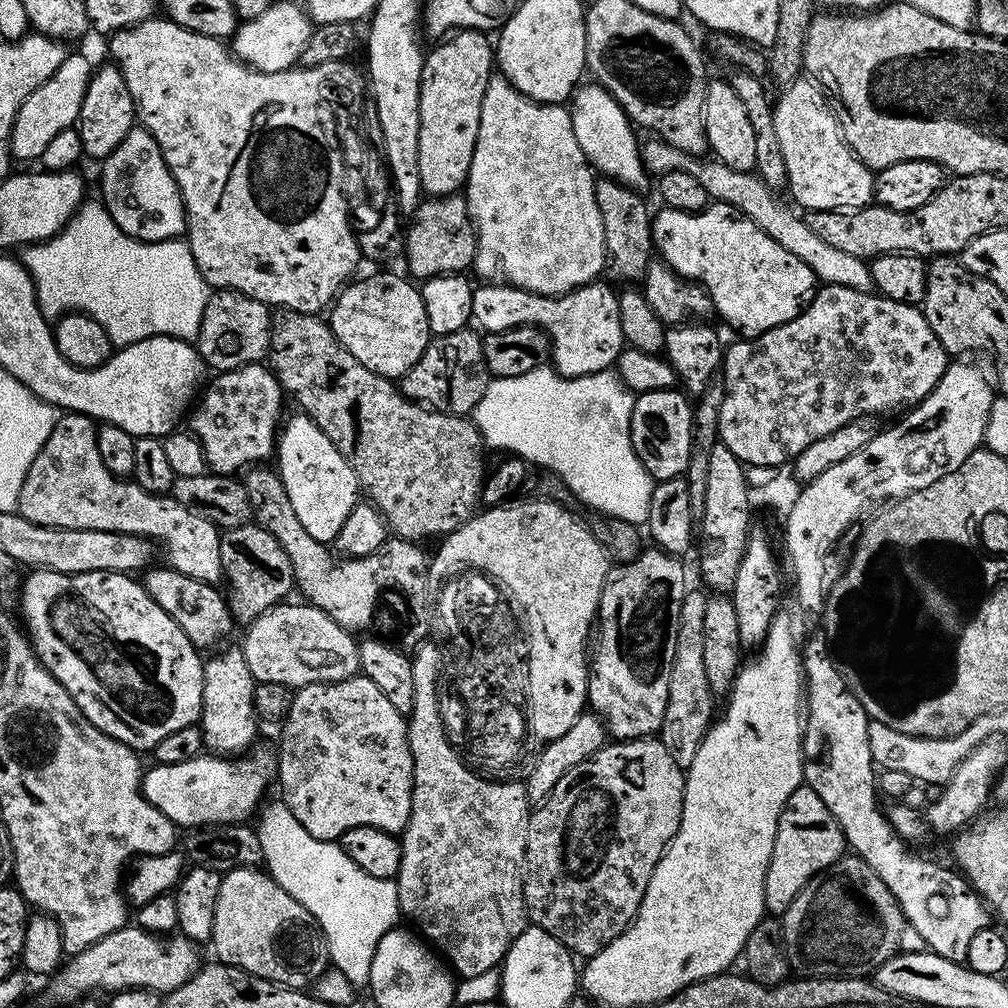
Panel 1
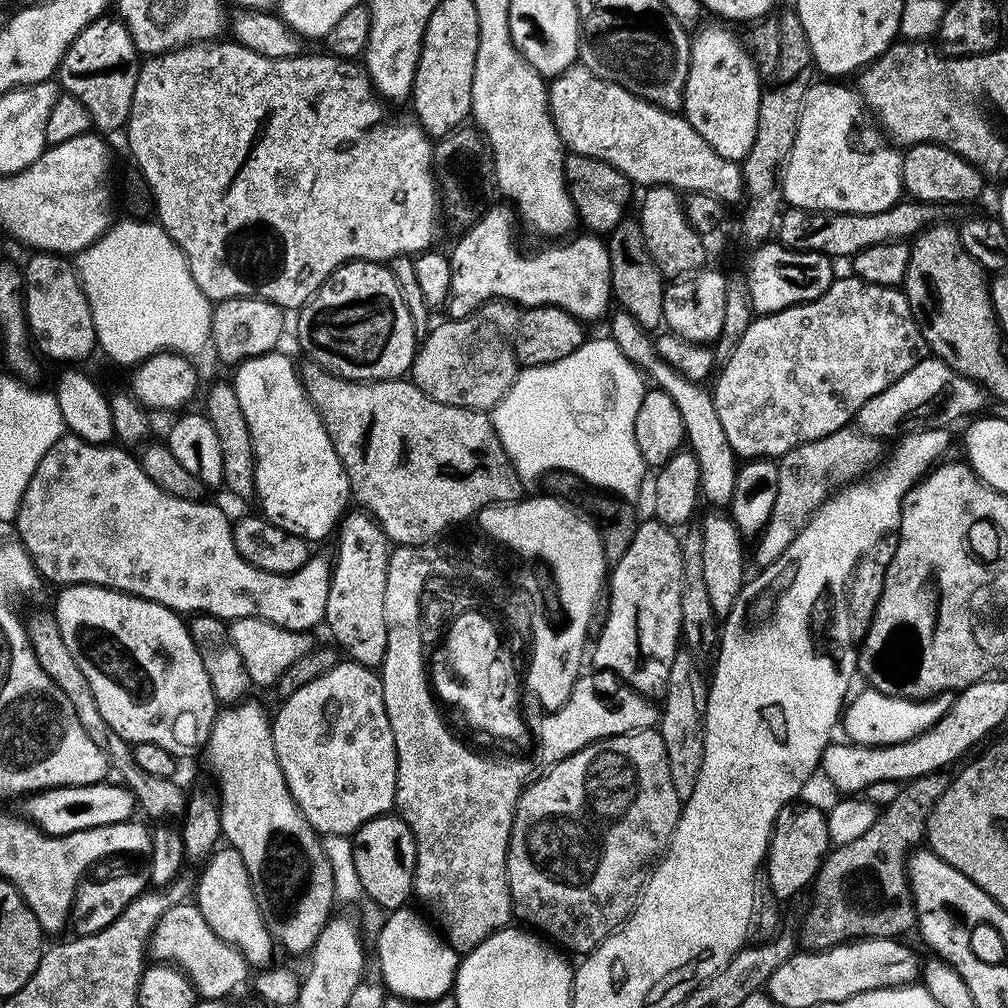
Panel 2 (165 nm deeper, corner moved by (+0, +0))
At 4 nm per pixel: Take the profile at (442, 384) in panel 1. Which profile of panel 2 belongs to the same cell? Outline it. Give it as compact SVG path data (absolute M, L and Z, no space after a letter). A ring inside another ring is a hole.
M491 300L466 318L444 318L419 343L412 359L410 379L434 402L488 412L507 394L516 380L518 365L514 338L521 309L506 300Z

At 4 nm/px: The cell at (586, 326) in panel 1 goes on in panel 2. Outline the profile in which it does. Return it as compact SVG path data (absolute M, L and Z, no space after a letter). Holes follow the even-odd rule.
M499 203L493 208L485 207L481 211L479 220L461 235L464 237L453 246L452 252L447 253L450 262L450 294L446 305L447 315L453 320L466 318L475 308L481 308L483 304L488 304L494 299L509 301L521 309L537 308L549 304L566 310L575 320L581 322L600 319L603 321L610 312L608 304L613 303L610 254L607 243L596 234L573 235L559 242L545 243L548 245L538 249L537 252L520 252L519 246L516 245L517 213L507 203Z

